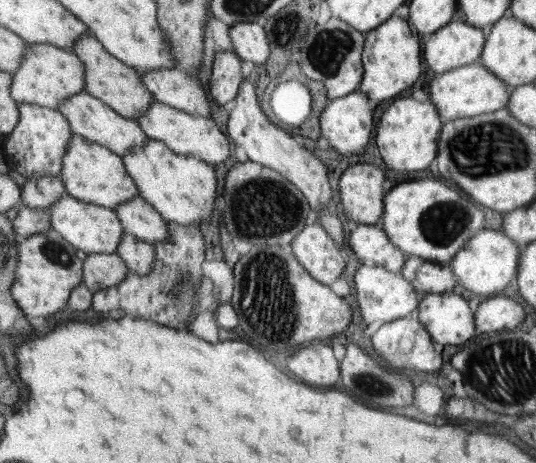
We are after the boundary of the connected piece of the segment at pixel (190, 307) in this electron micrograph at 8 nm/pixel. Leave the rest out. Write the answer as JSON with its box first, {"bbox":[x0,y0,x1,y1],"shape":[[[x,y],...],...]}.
{"bbox":[91,222,206,329],"shape":[[[167,222],[167,224],[169,239],[155,244],[156,262],[148,275],[140,276],[129,270],[120,284],[93,294],[91,307],[99,312],[100,316],[106,316],[110,310],[120,308],[120,310],[124,310],[126,315],[153,320],[173,329],[189,327],[189,319],[194,318],[196,287],[200,285],[201,276],[203,276],[200,265],[204,262],[204,248],[206,246],[204,246],[204,238],[202,238],[198,224],[190,224],[190,226],[178,226],[174,222]]]}

